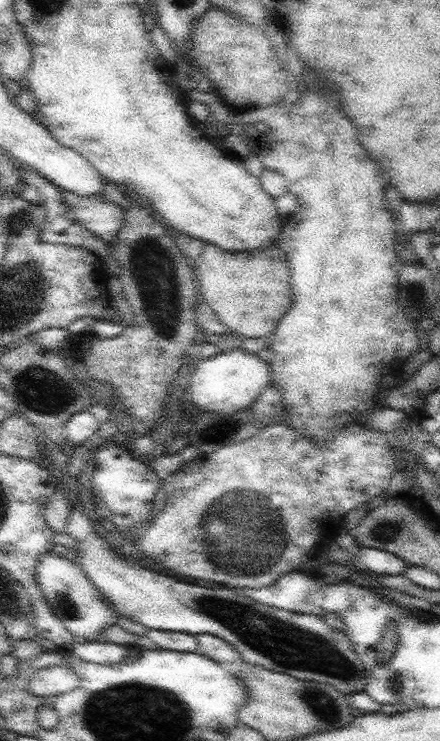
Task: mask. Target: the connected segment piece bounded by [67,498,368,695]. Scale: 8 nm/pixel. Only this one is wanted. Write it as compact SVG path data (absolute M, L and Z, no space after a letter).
M80 498L73 501L67 533L78 540L78 548L70 550L68 558L80 557L82 572L102 591L107 603L117 612L117 618L133 618L148 630L217 635L232 644L241 659L251 665L283 672L298 680L328 683L344 695L363 692L367 686L368 672L348 635L344 630L332 629L321 616L266 608L254 604L251 598L246 600L247 596L238 596L228 587L213 589L186 583L124 559L94 531L94 522L84 513Z

